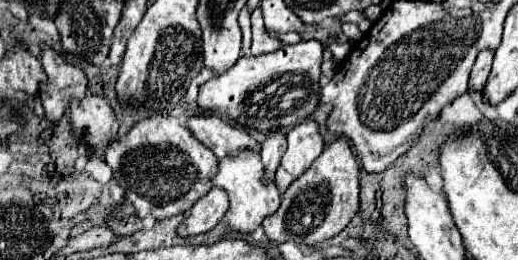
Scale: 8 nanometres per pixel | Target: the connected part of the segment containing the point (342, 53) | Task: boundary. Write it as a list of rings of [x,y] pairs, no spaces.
[[[335,39],[329,41],[329,51],[333,53],[333,57],[335,57],[337,61],[343,61],[343,59],[349,55],[347,49],[351,49],[351,45],[347,45],[347,43],[337,43]]]

